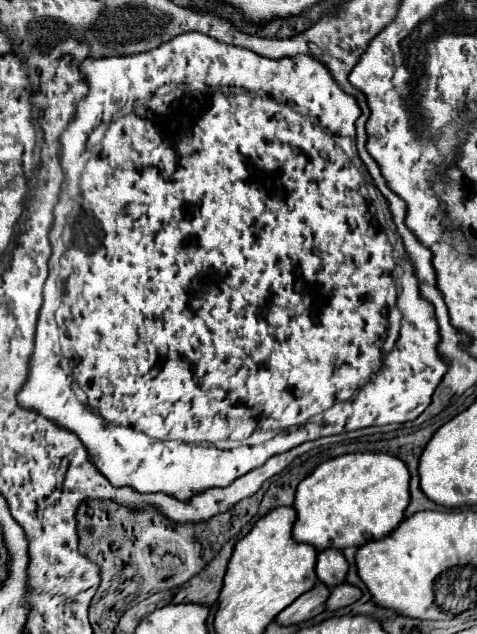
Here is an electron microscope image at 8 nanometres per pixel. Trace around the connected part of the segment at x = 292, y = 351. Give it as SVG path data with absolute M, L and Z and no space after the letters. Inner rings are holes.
M188 32L188 34L180 34L178 38L174 38L174 40L166 42L166 44L162 44L160 48L156 48L156 50L152 50L152 52L142 52L142 54L136 54L136 56L114 56L114 58L100 58L100 60L84 60L82 72L84 72L84 76L86 76L86 80L88 80L88 84L90 84L90 92L86 94L86 98L82 98L82 100L76 104L76 118L68 124L68 128L66 128L66 130L62 132L62 136L60 136L60 144L62 144L60 160L62 160L62 168L64 168L66 182L64 182L64 190L62 190L62 194L60 194L60 202L58 202L58 206L56 206L56 224L54 224L54 230L52 230L52 234L50 234L52 248L54 248L54 252L58 252L58 248L62 248L62 244L64 244L64 242L62 242L64 226L66 226L66 222L68 222L68 218L70 218L70 212L72 212L74 204L76 204L78 198L80 198L80 174L82 174L82 214L76 216L76 220L74 220L74 238L72 238L70 246L66 248L66 260L62 260L62 276L66 276L64 284L66 284L66 290L68 290L68 308L70 308L70 318L66 318L66 332L68 332L66 338L68 338L68 340L60 340L60 328L58 328L56 318L54 318L54 314L56 314L56 310L58 310L58 306L60 306L60 302L62 302L62 300L60 300L60 284L48 280L48 284L46 284L46 288L44 288L44 304L42 304L42 310L40 310L40 316L38 316L36 346L34 346L34 354L32 354L32 360L30 360L30 374L28 374L28 380L26 380L24 388L18 392L18 404L24 406L24 408L34 408L34 410L40 412L42 416L52 418L52 420L56 420L56 424L60 424L60 426L64 426L64 428L76 432L78 438L86 444L86 448L88 448L88 452L90 452L94 464L98 466L98 470L100 470L114 486L132 486L132 488L136 488L138 492L166 492L166 494L176 496L178 500L188 500L192 494L198 494L198 492L202 492L202 490L206 490L206 488L212 488L212 486L228 486L230 482L234 482L236 478L244 476L246 472L250 472L250 470L262 466L270 456L280 454L280 452L286 452L286 450L290 450L290 448L294 448L294 446L298 446L298 444L302 444L302 442L316 440L316 438L322 438L322 436L340 434L340 432L348 432L348 430L358 430L358 428L366 428L366 426L386 426L386 424L394 424L394 422L400 422L400 424L402 424L402 422L410 422L410 420L418 418L418 416L426 410L426 406L430 404L430 398L432 398L436 386L440 384L440 380L442 380L442 376L446 374L446 368L448 368L446 362L444 362L444 360L438 356L438 352L436 352L436 346L438 346L438 338L440 338L440 336L438 336L438 324L436 324L434 308L432 308L432 304L428 304L428 302L420 296L420 292L418 292L418 282L416 282L416 276L414 276L410 264L404 266L404 274L402 274L402 278L398 280L398 302L396 302L396 286L394 286L394 278L392 278L392 272L394 272L392 244L388 242L384 230L372 220L370 202L364 198L366 194L364 194L364 186L362 186L362 176L360 176L360 172L358 172L356 166L350 162L350 158L344 154L344 150L334 144L334 138L332 138L332 134L334 134L334 136L352 136L352 138L354 138L354 122L356 122L358 116L360 116L360 106L356 104L356 100L354 100L352 96L344 94L344 92L338 88L338 84L332 80L332 76L330 76L330 72L326 70L326 66L322 66L322 62L318 62L318 60L314 60L314 58L310 58L310 56L292 56L292 58L272 60L272 58L264 58L264 56L252 52L252 50L246 50L246 48L222 44L222 42L218 42L218 40L214 40L214 38L206 36L206 34ZM170 82L184 84L184 86L178 86L180 90L166 94L166 96L162 98L164 104L160 104L160 110L150 108L150 104L146 102L144 112L130 114L130 116L126 116L124 120L114 120L114 122L110 124L110 128L106 130L106 136L104 136L104 140L102 140L102 144L100 144L98 156L94 156L92 160L88 160L88 158L90 158L90 154L88 154L88 150L86 150L88 136L90 136L90 132L92 132L98 124L110 122L110 120L121 111L132 110L134 106L136 106L136 103L143 103L150 99L160 86L170 84ZM192 82L202 82L202 84L206 84L206 86L210 86L210 88L214 88L214 90L212 90L212 92L210 92L210 90L208 90L208 92L194 92L190 86L186 86L186 84L192 84ZM218 86L238 86L238 88L244 88L244 90L242 90L242 92L230 92L228 88L218 88ZM302 106L308 108L308 114L314 116L314 118L318 118L322 126L318 126L318 124L310 122L308 118L304 118L302 114L298 114L296 108L302 108ZM394 304L396 304L396 306L400 308L400 312L402 312L402 328L400 328L400 336L398 336L398 340L396 340L392 352L384 354L384 360L380 360L380 356L382 356L382 342L384 342L384 338L386 338L386 328L388 328L388 312L390 312L390 308L392 308ZM60 356L70 360L70 364L72 364L72 368L74 368L74 380L76 380L78 386L88 394L90 406L96 408L96 410L100 412L100 416L94 416L94 412L90 410L90 406L88 406L88 404L82 404L82 402L76 398L76 394L74 394L74 380L70 380L70 376L62 370L62 366L60 366ZM372 372L378 372L378 374L376 374L376 380L370 380ZM318 412L322 412L322 414L320 414L322 420L316 418L316 420L318 420L316 424L296 426L296 424L304 424L310 416L314 416L314 414L318 414ZM292 426L296 426L292 432L278 432L272 440L268 440L268 442L264 442L264 444L256 444L256 446L240 445L228 450L220 450L213 446L219 440L244 441L244 438L248 438L248 436L250 436L252 432L256 432L256 430L286 430L286 428L292 428Z

